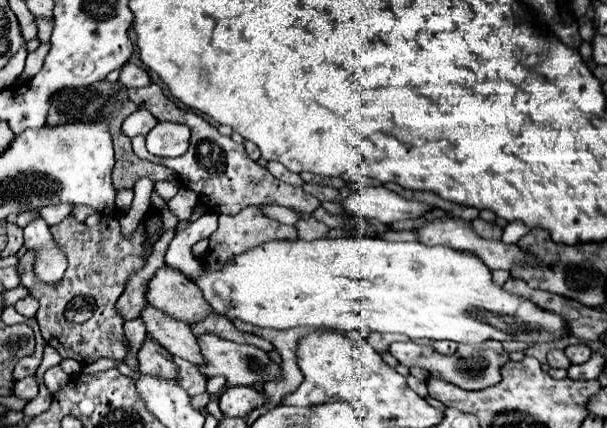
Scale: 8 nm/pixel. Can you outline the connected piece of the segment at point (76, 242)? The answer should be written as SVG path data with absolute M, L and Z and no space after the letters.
M149 212L145 220L139 222L137 230L131 238L121 234L119 214L103 214L101 222L93 228L83 226L79 232L79 222L67 216L63 222L51 226L51 234L61 250L67 254L69 266L65 276L55 284L43 284L33 276L35 254L27 252L17 266L17 274L21 284L29 290L29 294L41 304L37 312L37 322L41 334L49 346L53 346L63 358L73 358L79 364L91 364L97 358L115 358L123 360L129 350L129 344L123 334L123 318L115 310L115 302L125 290L127 280L137 274L149 254L149 240L159 234L163 228L161 216L157 212Z

